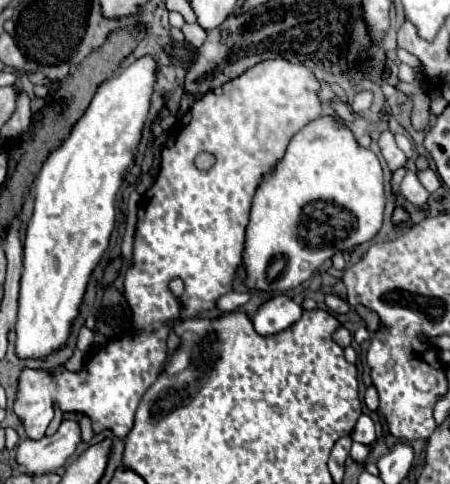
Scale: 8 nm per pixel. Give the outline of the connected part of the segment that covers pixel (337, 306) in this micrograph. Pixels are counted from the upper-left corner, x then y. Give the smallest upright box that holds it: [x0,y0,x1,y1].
[325,294,349,314]

